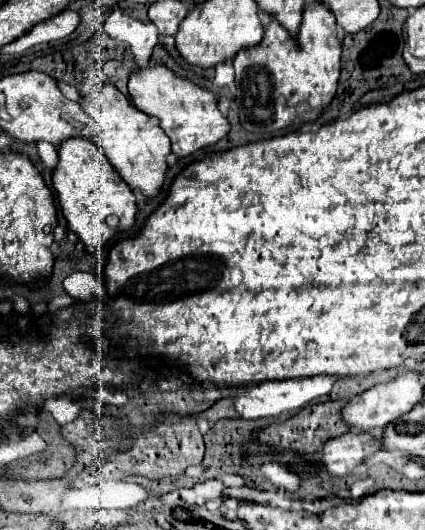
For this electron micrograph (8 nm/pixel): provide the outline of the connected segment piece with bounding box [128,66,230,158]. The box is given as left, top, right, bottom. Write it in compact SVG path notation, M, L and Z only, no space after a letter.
M148 66L146 70L136 70L128 82L132 104L148 116L158 118L160 128L172 140L172 154L176 158L186 158L202 148L214 146L230 132L228 120L220 114L214 94L192 84L188 78L176 76L166 66Z

